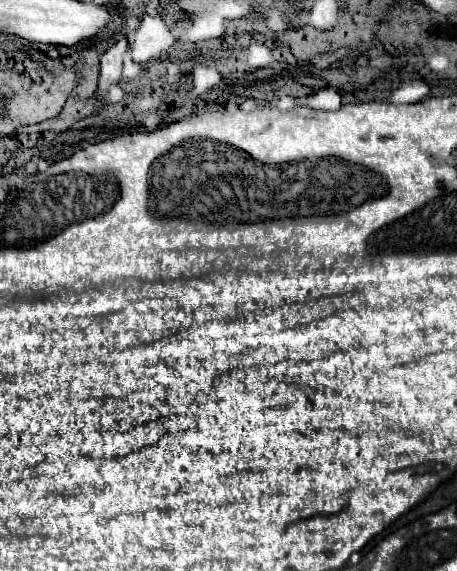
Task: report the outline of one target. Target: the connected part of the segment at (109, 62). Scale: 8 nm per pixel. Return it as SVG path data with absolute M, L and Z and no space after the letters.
M122 35L102 57L100 57L100 87L98 87L98 97L104 97L108 87L120 81L122 73L122 53L128 47L128 39Z

